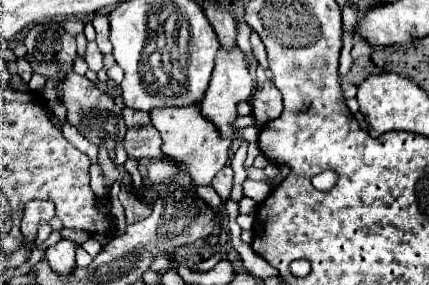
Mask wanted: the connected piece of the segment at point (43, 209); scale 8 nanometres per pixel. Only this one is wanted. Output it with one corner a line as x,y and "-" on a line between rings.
32,200
24,206
22,218
22,234
32,242
36,238
36,230
42,222
50,222
54,216
54,204
50,200

